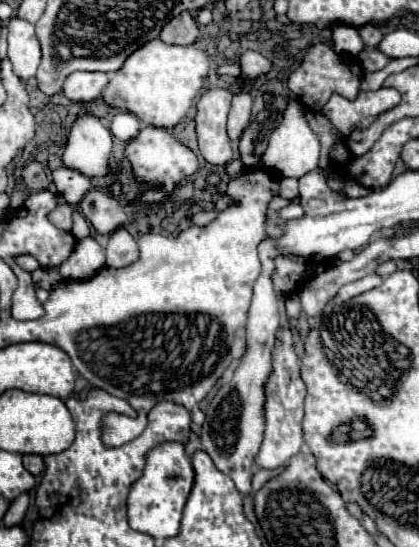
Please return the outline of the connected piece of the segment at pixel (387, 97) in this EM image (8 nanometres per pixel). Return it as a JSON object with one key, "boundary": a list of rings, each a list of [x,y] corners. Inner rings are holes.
{"boundary":[[[380,87],[378,91],[360,91],[354,101],[342,95],[332,95],[322,107],[322,113],[332,119],[332,125],[348,137],[354,129],[366,129],[380,113],[396,107],[400,103],[400,93],[390,87]]]}

